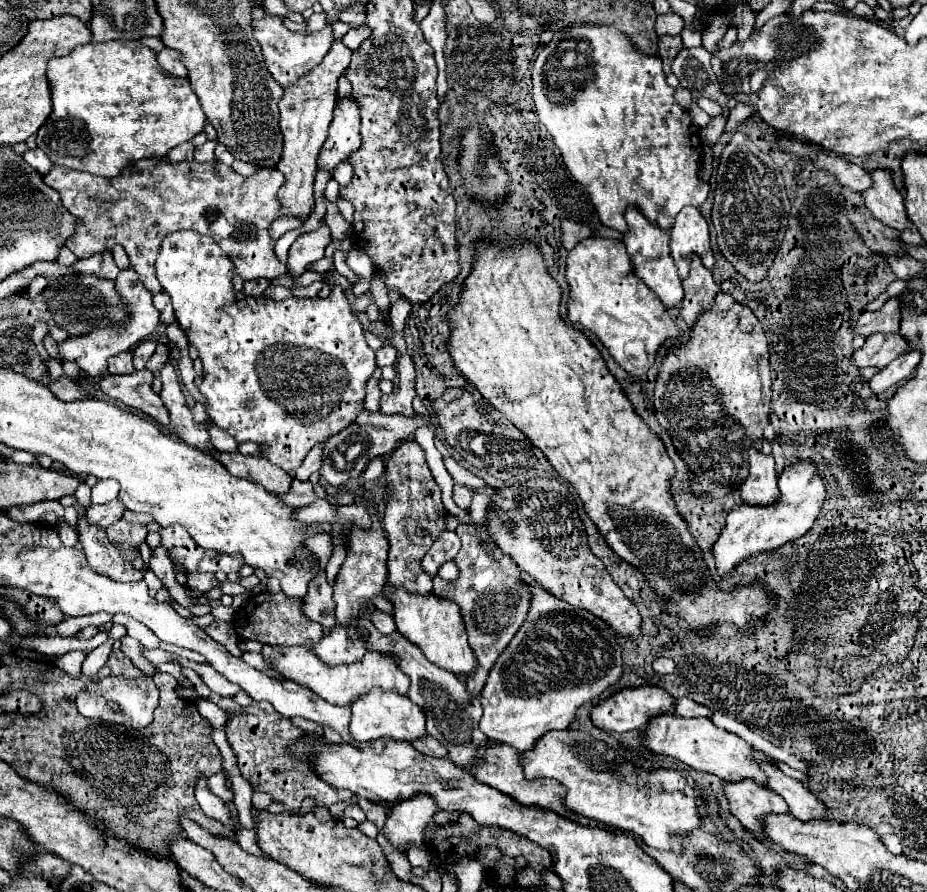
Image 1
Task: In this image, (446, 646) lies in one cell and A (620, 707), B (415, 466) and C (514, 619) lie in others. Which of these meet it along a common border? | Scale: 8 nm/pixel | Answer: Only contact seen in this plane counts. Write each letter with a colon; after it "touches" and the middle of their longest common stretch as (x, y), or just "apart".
A: apart
B: touches (407, 591)
C: touches (464, 627)

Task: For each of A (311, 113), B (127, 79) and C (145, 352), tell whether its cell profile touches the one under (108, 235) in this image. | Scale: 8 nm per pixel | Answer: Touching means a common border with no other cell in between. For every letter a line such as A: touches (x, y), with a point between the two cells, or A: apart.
A: touches (280, 187)
B: touches (104, 176)
C: apart

